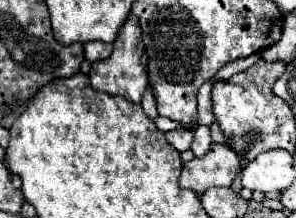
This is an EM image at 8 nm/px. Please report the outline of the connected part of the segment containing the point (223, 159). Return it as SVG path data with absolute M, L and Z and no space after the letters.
M213 143L207 155L183 165L179 185L201 195L211 187L231 187L237 173L241 173L239 157L227 145Z

